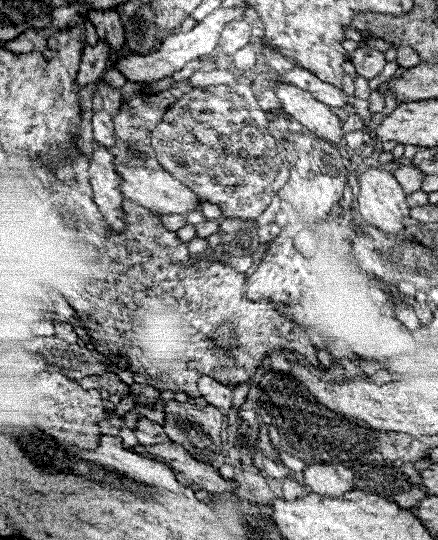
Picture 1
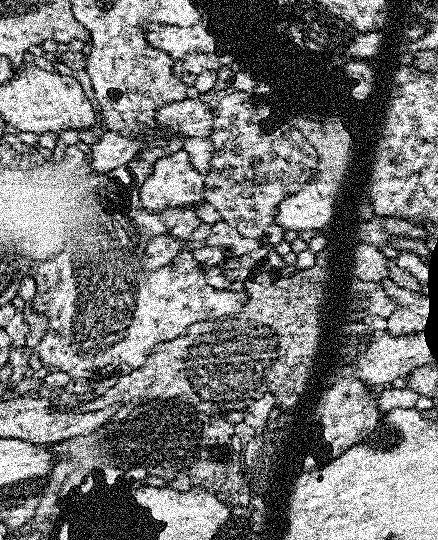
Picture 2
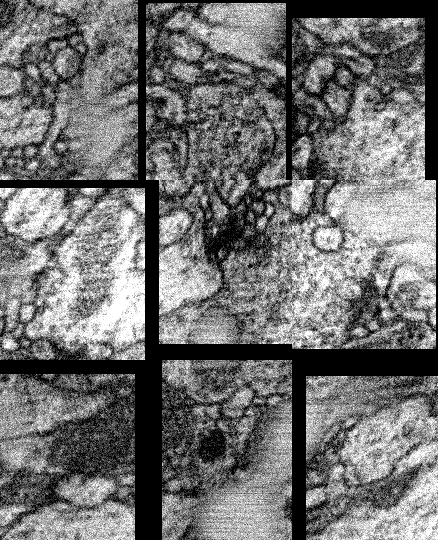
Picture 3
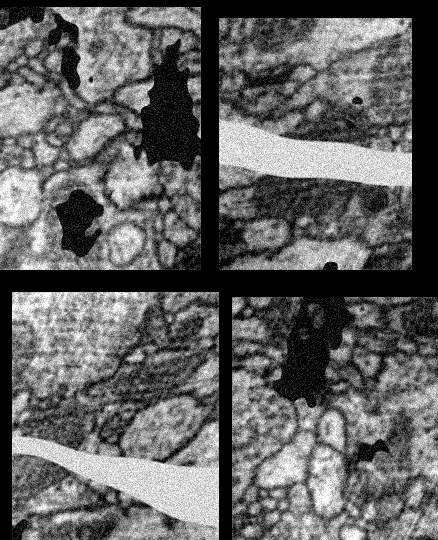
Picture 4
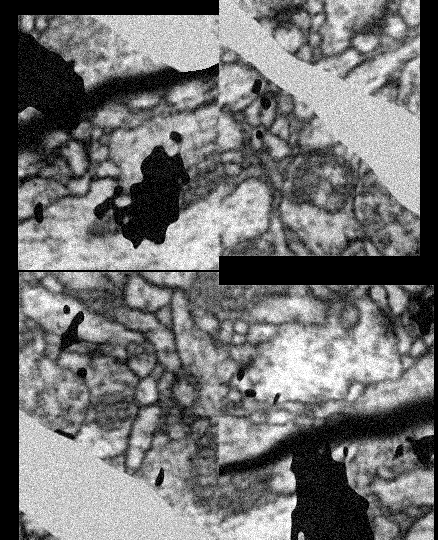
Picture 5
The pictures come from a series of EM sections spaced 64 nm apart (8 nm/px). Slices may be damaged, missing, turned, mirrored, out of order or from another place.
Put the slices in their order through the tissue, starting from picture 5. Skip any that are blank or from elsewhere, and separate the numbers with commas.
5, 1, 3, 4, 2

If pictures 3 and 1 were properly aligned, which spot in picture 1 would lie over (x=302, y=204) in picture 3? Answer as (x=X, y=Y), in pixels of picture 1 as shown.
(x=111, y=224)

